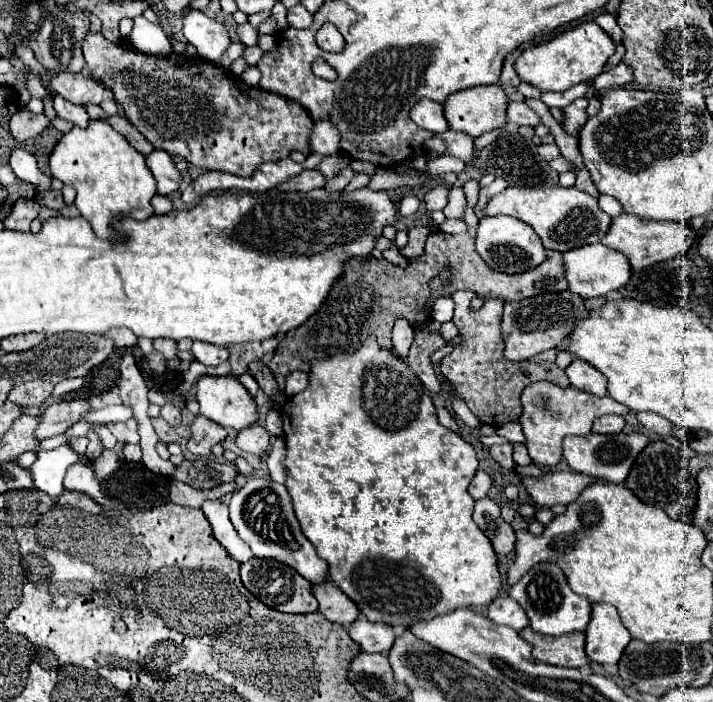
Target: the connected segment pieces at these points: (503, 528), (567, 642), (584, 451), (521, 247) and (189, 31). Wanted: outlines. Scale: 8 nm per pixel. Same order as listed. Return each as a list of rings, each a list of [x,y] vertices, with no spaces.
[[[489,497],[475,501],[473,519],[481,527],[481,531],[491,539],[497,555],[507,555],[515,549],[515,531],[507,521],[503,521],[501,507],[497,501]]]
[[[525,627],[519,635],[533,645],[533,657],[543,663],[575,669],[585,667],[589,663],[585,655],[585,635],[579,631],[551,637],[535,633],[531,627]]]
[[[619,433],[619,435],[585,435],[585,437],[565,437],[563,439],[563,457],[567,459],[569,467],[577,473],[609,481],[609,483],[625,483],[629,469],[639,455],[641,447],[645,447],[649,439],[641,433]]]
[[[483,217],[477,225],[475,251],[481,259],[493,269],[501,273],[523,273],[545,261],[545,249],[541,239],[537,239],[535,231],[527,223],[519,223],[513,217]]]
[[[191,11],[183,23],[185,39],[197,49],[197,55],[209,61],[219,61],[229,49],[231,37],[227,25],[207,17],[201,11]]]

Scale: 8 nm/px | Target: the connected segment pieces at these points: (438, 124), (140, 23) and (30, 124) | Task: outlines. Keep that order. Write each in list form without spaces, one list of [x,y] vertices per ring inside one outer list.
[[[419,99],[415,105],[413,105],[413,111],[411,111],[411,119],[431,131],[431,133],[443,133],[449,129],[445,117],[443,117],[443,105],[441,103],[433,103],[433,99]]]
[[[143,15],[135,17],[135,25],[129,35],[129,41],[133,43],[133,47],[137,47],[143,53],[153,53],[153,55],[171,53],[169,37],[163,33],[163,29],[159,25],[149,23]]]
[[[21,107],[11,117],[11,133],[15,139],[31,139],[39,135],[45,127],[49,127],[49,119],[45,113],[33,113],[27,107]]]

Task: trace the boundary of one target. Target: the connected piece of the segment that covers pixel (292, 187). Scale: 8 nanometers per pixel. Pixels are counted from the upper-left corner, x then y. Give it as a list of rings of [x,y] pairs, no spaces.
[[[305,169],[299,175],[291,177],[289,181],[281,183],[279,189],[281,191],[297,191],[297,193],[307,193],[311,189],[323,189],[327,183],[327,177],[323,173],[319,173],[317,169]]]

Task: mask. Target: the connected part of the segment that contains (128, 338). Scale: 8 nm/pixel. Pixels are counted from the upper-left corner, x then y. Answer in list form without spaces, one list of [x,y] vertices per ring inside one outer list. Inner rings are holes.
[[[115,327],[115,329],[109,329],[109,331],[101,333],[101,335],[113,339],[113,343],[117,347],[131,347],[131,345],[137,343],[137,337],[133,335],[133,331],[131,329],[125,329],[125,327]]]

